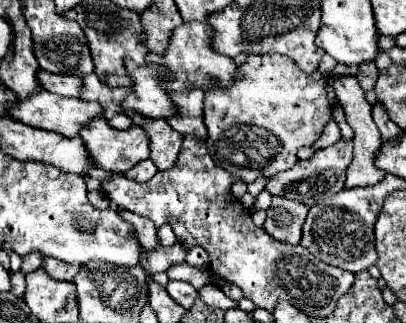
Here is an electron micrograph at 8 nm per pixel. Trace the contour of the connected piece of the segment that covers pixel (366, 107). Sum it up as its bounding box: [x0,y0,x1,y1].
[333,76,387,188]

